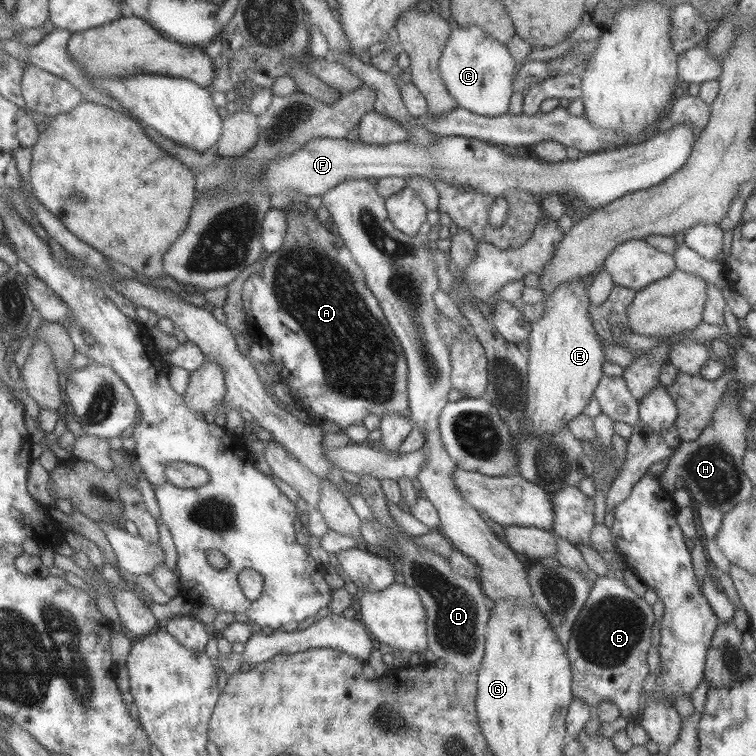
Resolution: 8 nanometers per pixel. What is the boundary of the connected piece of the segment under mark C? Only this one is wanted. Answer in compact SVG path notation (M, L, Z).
M458 26L450 30L438 69L443 84L457 107L476 115L494 117L507 113L509 96L512 94L511 74L515 64L506 45L482 32L478 26Z

